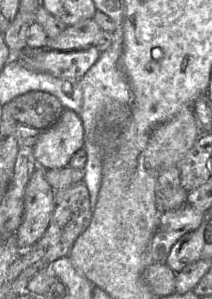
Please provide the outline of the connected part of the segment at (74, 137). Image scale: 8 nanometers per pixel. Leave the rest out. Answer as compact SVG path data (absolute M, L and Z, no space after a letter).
M64 109L59 120L50 128L41 130L33 155L44 169L67 167L73 154L84 148L84 127L80 115Z

